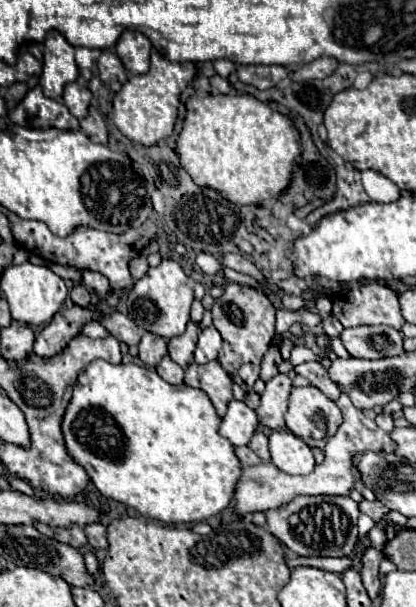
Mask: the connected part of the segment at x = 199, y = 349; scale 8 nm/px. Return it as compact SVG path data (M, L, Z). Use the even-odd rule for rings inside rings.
M208 326L198 336L196 346L196 364L206 364L210 360L218 358L218 352L222 348L222 338L214 326Z

